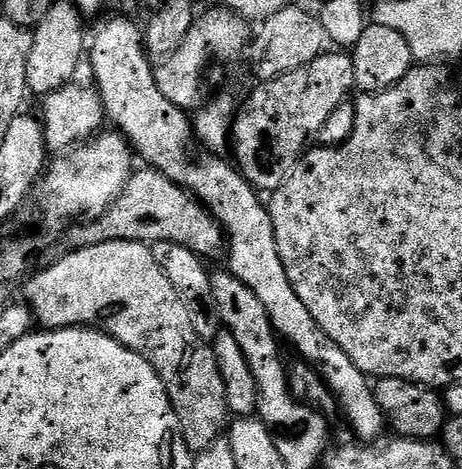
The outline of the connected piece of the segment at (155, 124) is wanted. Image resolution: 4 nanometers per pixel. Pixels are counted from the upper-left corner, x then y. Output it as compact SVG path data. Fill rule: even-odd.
M114 17L111 21L106 21L98 30L88 45L88 65L94 72L93 84L96 86L99 95L102 97L102 106L106 108L106 116L112 122L115 121L117 128L123 137L130 142L135 154L142 157L147 166L156 169L168 179L172 179L181 189L186 189L193 193L206 210L222 224L222 232L226 235L226 245L228 246L228 257L230 253L230 265L228 271L240 279L248 287L252 287L252 292L256 294L256 299L264 303L268 311L270 326L283 342L286 341L302 356L301 360L309 365L315 373L319 374L323 381L329 385L331 392L336 394L337 404L342 405L342 413L346 416L346 421L350 424L350 429L355 433L357 440L362 443L374 443L379 440L378 436L382 432L387 432L388 422L382 414L380 403L374 398L371 378L365 373L360 372L356 363L324 335L324 331L308 315L308 307L300 303L300 295L292 287L288 275L284 271L284 263L280 263L280 251L276 251L276 231L272 227L270 210L267 202L260 196L259 190L247 183L245 177L238 172L237 168L229 160L221 161L223 158L218 155L202 155L197 161L194 153L190 150L192 142L192 121L188 116L187 110L181 109L176 103L172 103L160 91L160 87L154 78L155 66L146 52L144 44L144 33L134 21L129 21L126 17Z

